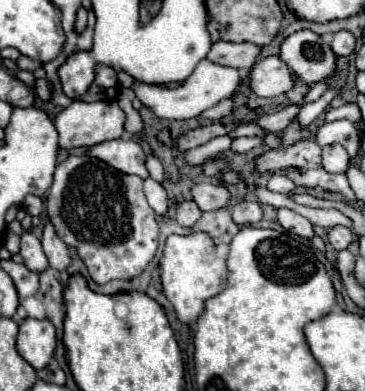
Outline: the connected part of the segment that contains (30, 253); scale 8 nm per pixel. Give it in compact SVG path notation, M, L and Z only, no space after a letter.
M26 232L22 236L22 244L20 244L20 256L24 258L24 266L36 274L44 272L48 268L48 260L46 260L46 254L42 250L42 244L40 240L32 234L32 232Z

